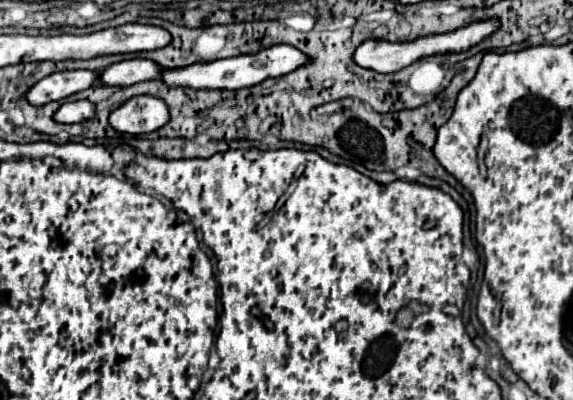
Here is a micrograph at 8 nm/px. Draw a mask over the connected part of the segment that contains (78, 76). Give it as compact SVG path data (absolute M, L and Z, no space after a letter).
M88 69L60 71L60 73L52 73L44 77L42 81L38 81L26 93L26 99L32 105L46 105L50 101L60 101L60 99L66 99L68 95L90 89L98 81L100 81L100 71L88 71Z

